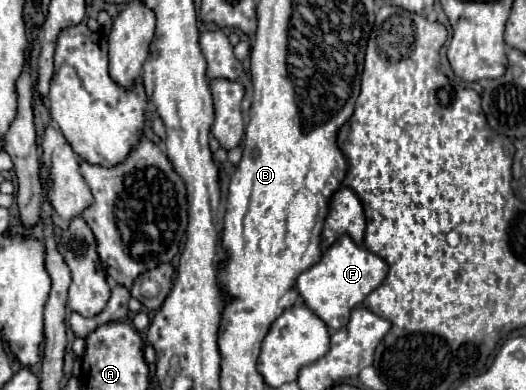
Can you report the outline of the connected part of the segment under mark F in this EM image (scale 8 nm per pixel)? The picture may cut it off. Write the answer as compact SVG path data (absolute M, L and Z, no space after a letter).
M340 236L320 258L320 262L316 262L312 268L308 268L306 272L302 272L296 280L296 290L298 294L304 298L304 304L332 330L340 330L344 328L344 324L348 324L348 316L352 312L354 306L358 306L372 290L376 290L382 280L388 274L388 264L384 264L384 260L372 252L368 252L362 246L356 246L350 236Z

